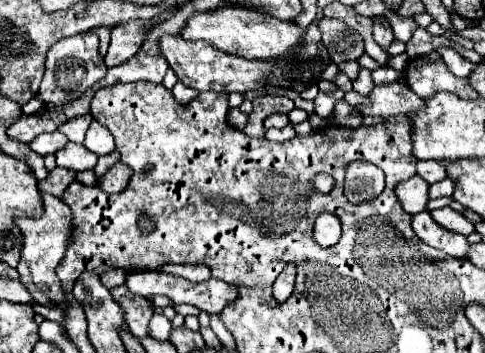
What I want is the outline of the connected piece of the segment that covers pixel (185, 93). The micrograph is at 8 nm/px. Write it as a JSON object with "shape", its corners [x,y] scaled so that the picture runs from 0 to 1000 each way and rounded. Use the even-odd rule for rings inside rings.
{"shape":[[[371,229],[359,241],[355,263],[359,263],[359,275],[363,275],[363,286],[367,286],[371,297],[388,297],[396,280],[404,280],[404,275],[408,275],[408,258],[400,258],[400,252],[392,252],[392,246],[375,241]]]}

